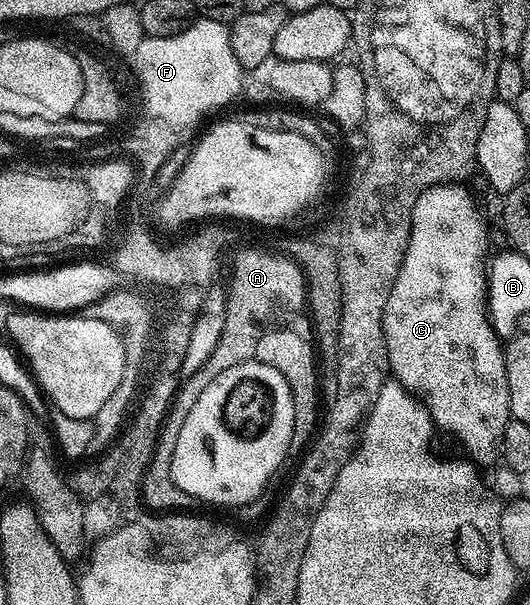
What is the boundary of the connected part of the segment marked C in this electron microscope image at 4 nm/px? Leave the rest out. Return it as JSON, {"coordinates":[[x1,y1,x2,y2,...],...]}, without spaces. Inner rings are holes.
{"coordinates":[[459,183,435,184,433,188,427,188,414,202,412,211,412,225,410,226,410,236,406,252,400,262,394,286,386,298,384,310,384,337,386,338,386,350,388,351,388,366,395,383,401,384,405,391,420,401,432,419,433,425,440,428,448,436,453,436,458,443,464,447,463,455,471,463,477,466,488,464,492,459,501,455,500,443,504,437,504,431,510,419,510,394,508,393,508,379,506,378,506,362,504,361,505,345,501,337,497,336,492,317,488,314,488,277,486,275,486,257,488,252,488,228,484,225,484,220,480,217,480,212,476,209,476,204,472,201,470,193]]}

